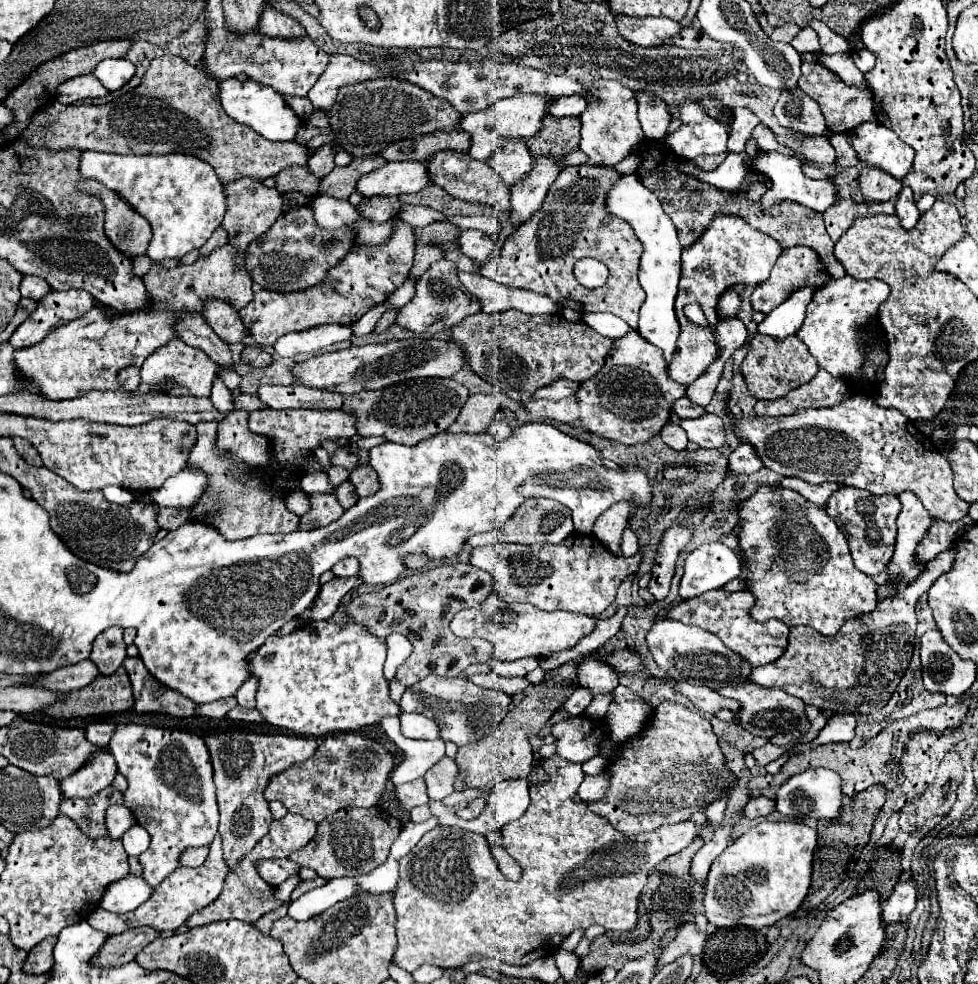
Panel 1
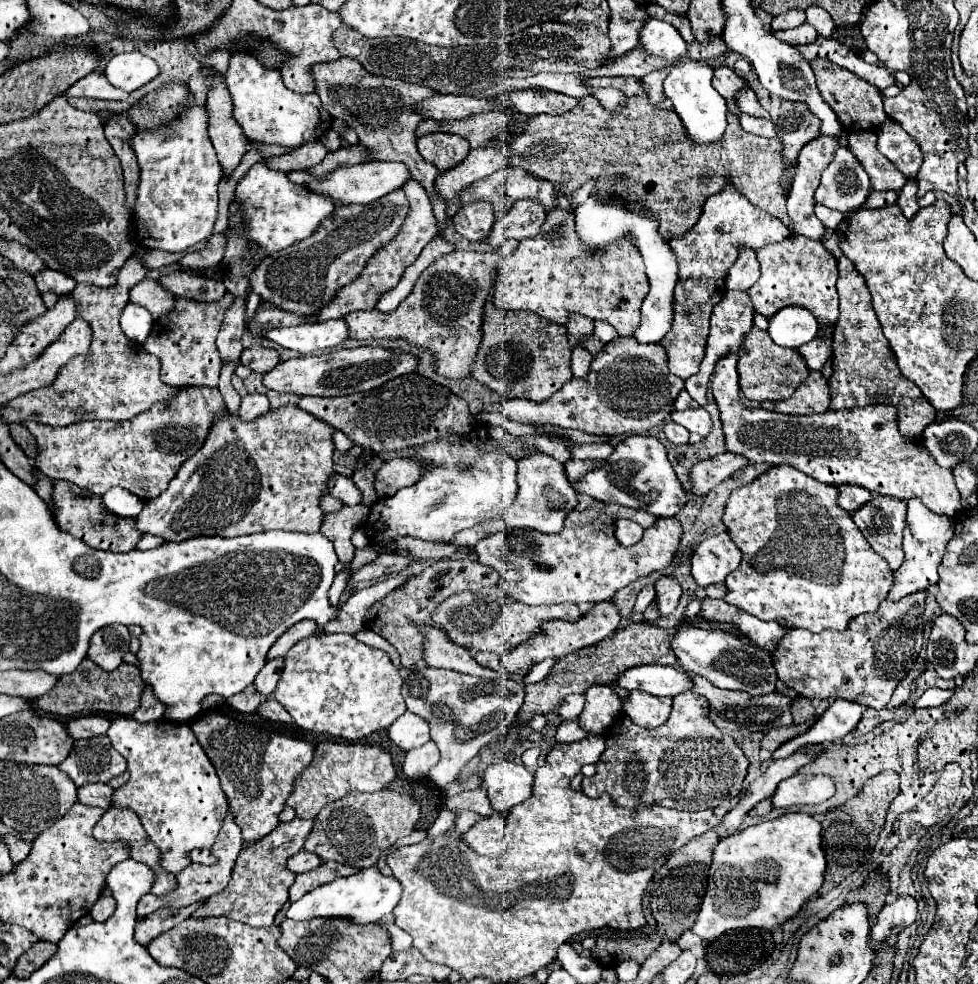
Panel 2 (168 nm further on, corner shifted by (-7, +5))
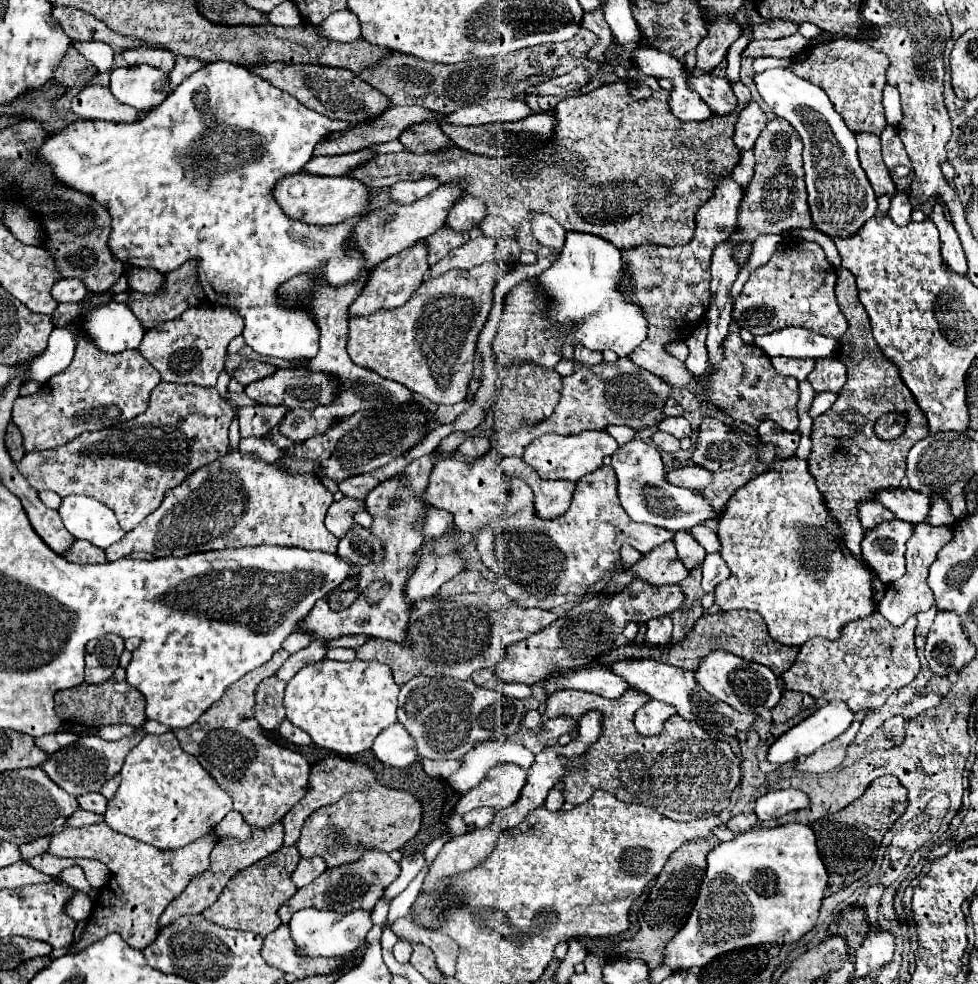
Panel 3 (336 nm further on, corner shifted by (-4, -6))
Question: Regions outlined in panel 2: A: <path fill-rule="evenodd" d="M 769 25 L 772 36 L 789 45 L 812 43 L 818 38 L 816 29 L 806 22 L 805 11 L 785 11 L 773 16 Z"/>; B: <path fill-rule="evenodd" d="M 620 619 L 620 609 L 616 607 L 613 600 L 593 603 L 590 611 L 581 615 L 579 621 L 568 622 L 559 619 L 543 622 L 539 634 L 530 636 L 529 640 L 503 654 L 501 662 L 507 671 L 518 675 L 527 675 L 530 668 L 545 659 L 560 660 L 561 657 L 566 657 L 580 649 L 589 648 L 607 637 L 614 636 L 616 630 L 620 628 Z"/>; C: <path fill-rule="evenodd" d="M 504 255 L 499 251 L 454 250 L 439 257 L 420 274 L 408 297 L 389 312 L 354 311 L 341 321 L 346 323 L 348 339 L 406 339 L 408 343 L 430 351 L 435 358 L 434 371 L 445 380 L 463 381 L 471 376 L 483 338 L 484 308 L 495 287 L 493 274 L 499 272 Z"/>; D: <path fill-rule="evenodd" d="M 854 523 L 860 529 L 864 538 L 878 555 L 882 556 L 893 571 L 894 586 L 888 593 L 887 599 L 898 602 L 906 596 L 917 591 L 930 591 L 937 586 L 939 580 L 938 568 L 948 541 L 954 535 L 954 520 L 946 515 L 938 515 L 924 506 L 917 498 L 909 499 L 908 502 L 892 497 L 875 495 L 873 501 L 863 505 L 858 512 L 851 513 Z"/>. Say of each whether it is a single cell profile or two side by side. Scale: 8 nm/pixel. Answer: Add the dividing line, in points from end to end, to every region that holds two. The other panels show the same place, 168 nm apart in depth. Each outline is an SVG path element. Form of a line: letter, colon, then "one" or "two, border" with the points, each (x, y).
A: two, border (806, 22), (785, 30), (772, 30)
B: one
C: one
D: two, border (907, 502), (905, 526), (902, 531), (903, 561), (893, 572)

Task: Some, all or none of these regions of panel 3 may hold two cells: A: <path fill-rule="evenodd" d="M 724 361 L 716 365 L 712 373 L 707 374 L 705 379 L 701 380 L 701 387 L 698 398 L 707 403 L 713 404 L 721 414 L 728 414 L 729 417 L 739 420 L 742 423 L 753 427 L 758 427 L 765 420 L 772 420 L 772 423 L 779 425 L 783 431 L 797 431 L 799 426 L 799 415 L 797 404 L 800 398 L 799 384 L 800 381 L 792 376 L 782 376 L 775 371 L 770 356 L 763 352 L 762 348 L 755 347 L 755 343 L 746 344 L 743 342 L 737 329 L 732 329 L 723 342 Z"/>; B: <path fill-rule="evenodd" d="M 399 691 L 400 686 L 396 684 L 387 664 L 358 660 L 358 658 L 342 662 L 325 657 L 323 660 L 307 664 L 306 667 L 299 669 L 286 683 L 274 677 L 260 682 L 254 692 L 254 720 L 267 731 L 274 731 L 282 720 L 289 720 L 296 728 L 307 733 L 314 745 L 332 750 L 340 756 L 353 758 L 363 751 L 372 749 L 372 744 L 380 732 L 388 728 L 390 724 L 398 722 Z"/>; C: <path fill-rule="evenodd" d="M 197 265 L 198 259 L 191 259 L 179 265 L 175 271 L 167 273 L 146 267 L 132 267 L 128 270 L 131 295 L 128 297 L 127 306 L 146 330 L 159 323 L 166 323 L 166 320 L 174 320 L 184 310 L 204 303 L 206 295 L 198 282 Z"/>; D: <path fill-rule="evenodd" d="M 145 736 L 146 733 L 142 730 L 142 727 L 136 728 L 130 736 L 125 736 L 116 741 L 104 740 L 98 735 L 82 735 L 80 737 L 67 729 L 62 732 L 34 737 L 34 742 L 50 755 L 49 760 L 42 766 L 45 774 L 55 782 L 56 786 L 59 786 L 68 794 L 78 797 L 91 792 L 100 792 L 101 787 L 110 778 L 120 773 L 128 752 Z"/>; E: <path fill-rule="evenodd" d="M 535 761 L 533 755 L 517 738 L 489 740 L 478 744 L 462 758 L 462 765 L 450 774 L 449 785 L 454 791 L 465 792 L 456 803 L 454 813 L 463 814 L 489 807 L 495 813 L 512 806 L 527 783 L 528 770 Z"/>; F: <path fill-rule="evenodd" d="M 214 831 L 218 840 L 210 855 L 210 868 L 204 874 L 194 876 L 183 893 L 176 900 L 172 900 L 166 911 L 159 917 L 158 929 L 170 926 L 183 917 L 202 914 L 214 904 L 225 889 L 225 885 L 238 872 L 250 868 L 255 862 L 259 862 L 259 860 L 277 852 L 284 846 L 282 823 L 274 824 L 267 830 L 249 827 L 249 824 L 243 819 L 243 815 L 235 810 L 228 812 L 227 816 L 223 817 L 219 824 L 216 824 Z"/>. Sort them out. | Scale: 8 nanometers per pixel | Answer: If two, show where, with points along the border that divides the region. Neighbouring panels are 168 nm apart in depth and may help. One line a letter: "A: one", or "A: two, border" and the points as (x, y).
A: one
B: two, border (286, 683), (282, 698), (285, 718)
C: two, border (164, 273), (163, 285), (157, 292), (147, 294), (136, 290), (131, 291)
D: two, border (80, 738), (64, 747), (49, 754)
E: two, border (527, 771), (514, 763), (499, 761), (476, 785), (465, 792)
F: two, border (252, 827), (251, 835), (248, 839), (242, 841), (236, 841), (227, 837), (218, 839)

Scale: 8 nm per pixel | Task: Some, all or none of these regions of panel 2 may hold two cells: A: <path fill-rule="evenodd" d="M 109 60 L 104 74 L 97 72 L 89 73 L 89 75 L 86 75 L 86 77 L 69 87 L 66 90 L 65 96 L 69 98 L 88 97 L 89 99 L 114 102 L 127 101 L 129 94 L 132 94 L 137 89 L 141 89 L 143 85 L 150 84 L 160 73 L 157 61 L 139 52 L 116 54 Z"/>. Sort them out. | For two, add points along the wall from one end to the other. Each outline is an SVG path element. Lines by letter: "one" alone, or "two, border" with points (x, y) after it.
A: two, border (105, 73), (106, 78), (112, 84), (129, 93)

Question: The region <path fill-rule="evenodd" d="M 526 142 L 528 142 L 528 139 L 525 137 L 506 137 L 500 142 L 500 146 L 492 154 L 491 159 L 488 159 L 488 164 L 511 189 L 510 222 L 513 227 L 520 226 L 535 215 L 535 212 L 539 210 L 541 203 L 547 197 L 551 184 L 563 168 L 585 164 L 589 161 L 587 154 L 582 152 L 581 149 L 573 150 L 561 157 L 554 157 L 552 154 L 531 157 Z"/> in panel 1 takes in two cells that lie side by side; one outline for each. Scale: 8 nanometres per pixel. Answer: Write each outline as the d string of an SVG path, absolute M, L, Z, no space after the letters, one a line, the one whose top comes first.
M506 137L500 142L491 159L488 159L488 164L507 187L527 176L532 169L534 160L526 142L528 139L525 137Z
M578 149L561 157L548 154L534 156L533 160L529 174L510 186L510 222L513 227L520 226L535 215L547 197L551 184L563 168L588 163L589 158L585 152Z

